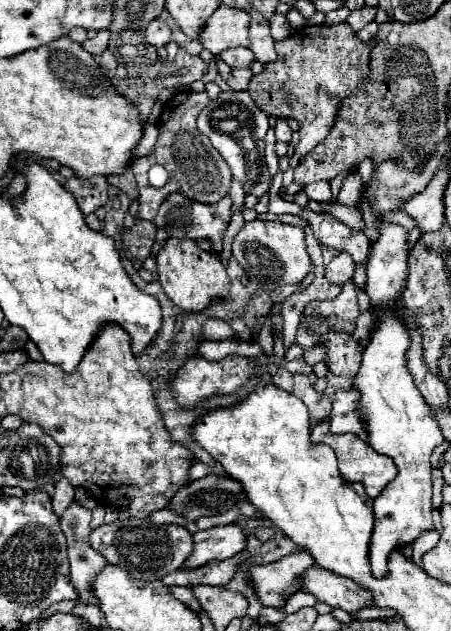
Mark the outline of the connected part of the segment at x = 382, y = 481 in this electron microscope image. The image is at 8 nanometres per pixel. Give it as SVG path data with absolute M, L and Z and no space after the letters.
M318 421L314 427L312 427L312 435L310 439L314 443L326 443L334 449L336 457L338 457L338 467L340 467L340 473L342 475L348 475L348 481L358 481L366 487L366 493L370 497L378 497L380 491L396 477L396 465L392 463L392 459L388 459L388 455L380 455L376 453L364 439L360 439L358 435L354 433L342 433L342 435L334 435L330 431L330 421Z

